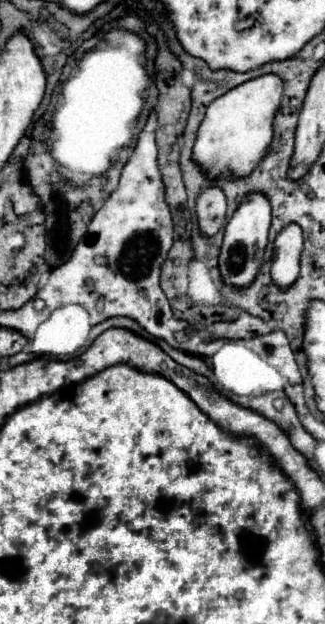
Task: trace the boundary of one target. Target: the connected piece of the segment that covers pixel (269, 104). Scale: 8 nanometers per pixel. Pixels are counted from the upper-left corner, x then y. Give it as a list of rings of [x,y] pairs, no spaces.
[[[262,75],[230,89],[210,103],[192,149],[192,161],[208,179],[242,179],[258,167],[258,163],[268,155],[274,139],[272,123],[280,107],[282,91],[284,83],[278,75]]]

